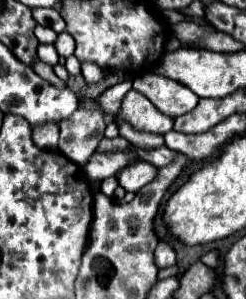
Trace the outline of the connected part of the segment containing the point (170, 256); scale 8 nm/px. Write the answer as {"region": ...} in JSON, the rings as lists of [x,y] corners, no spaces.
{"region":[[[161,241],[155,251],[155,263],[159,263],[157,267],[161,267],[161,269],[171,267],[175,261],[177,261],[177,251],[171,245],[171,241]]]}

